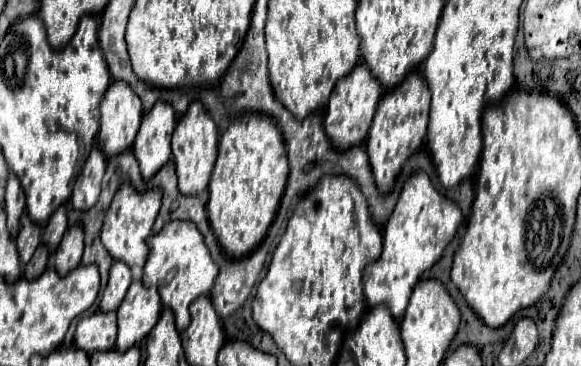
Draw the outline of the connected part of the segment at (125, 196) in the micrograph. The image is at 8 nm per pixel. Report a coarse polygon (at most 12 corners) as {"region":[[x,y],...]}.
{"region":[[122,187],[100,235],[134,279],[148,259],[146,237],[160,209],[158,191]]}

